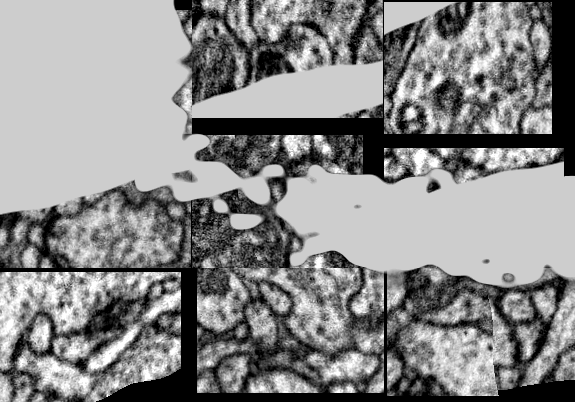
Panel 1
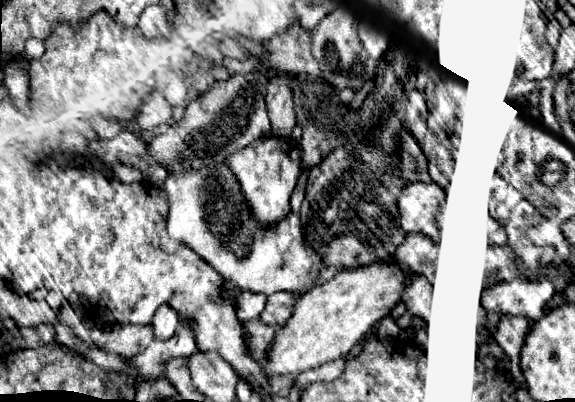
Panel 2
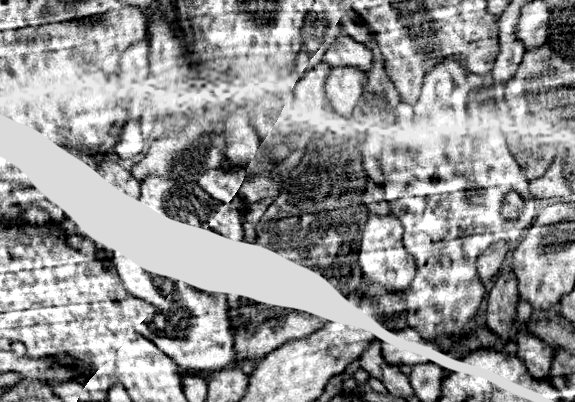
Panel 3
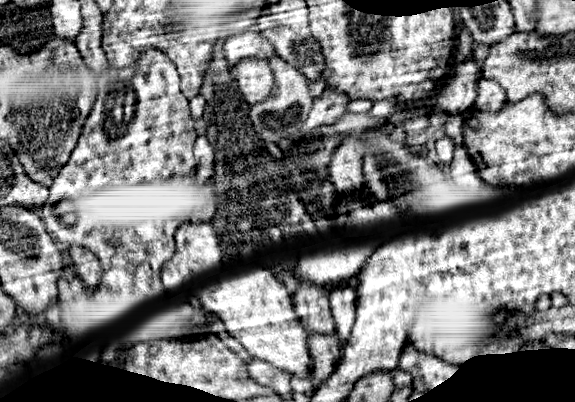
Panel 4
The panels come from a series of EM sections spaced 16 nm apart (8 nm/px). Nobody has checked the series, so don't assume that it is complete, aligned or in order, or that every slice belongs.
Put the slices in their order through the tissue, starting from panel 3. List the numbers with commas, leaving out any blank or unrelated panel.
3, 4, 1, 2

